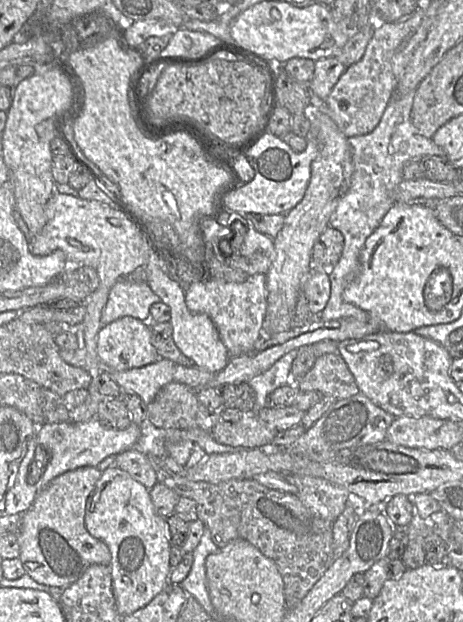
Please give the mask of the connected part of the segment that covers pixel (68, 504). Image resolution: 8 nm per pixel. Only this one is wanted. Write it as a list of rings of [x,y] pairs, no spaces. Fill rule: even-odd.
[[[85,466],[59,475],[40,490],[33,504],[22,514],[17,532],[19,558],[26,573],[37,583],[66,588],[76,582],[91,565],[110,566],[109,547],[92,536],[85,524],[88,499],[102,472],[98,467]]]

